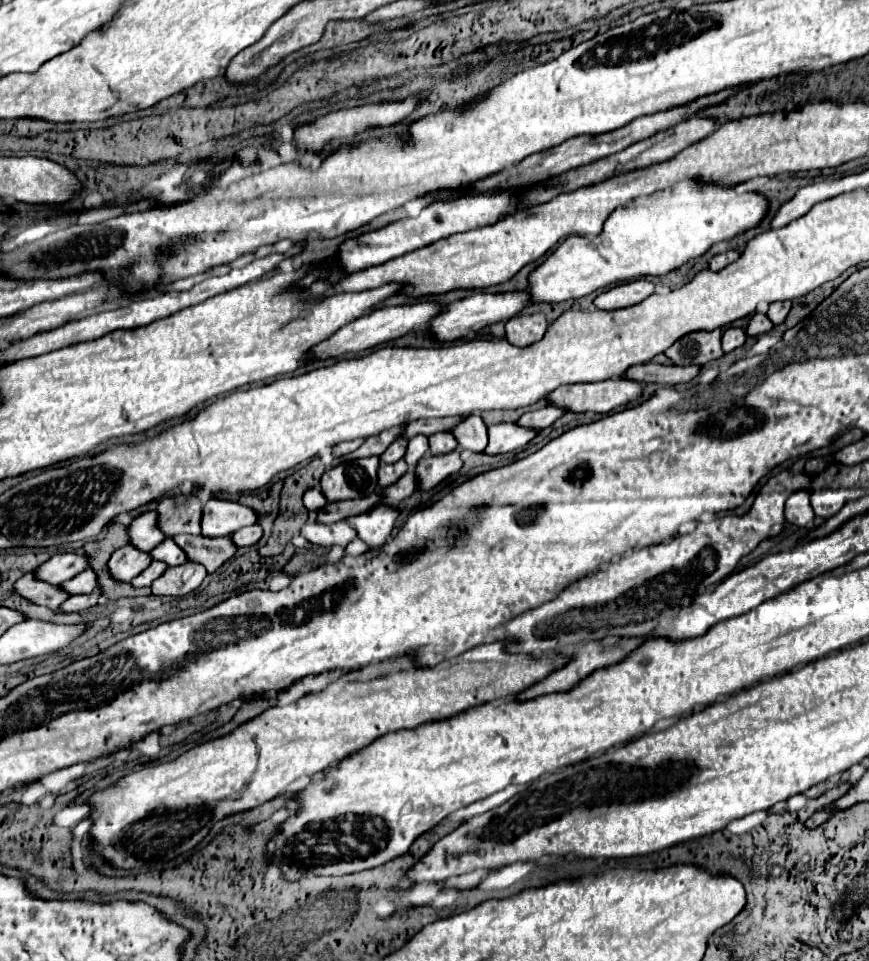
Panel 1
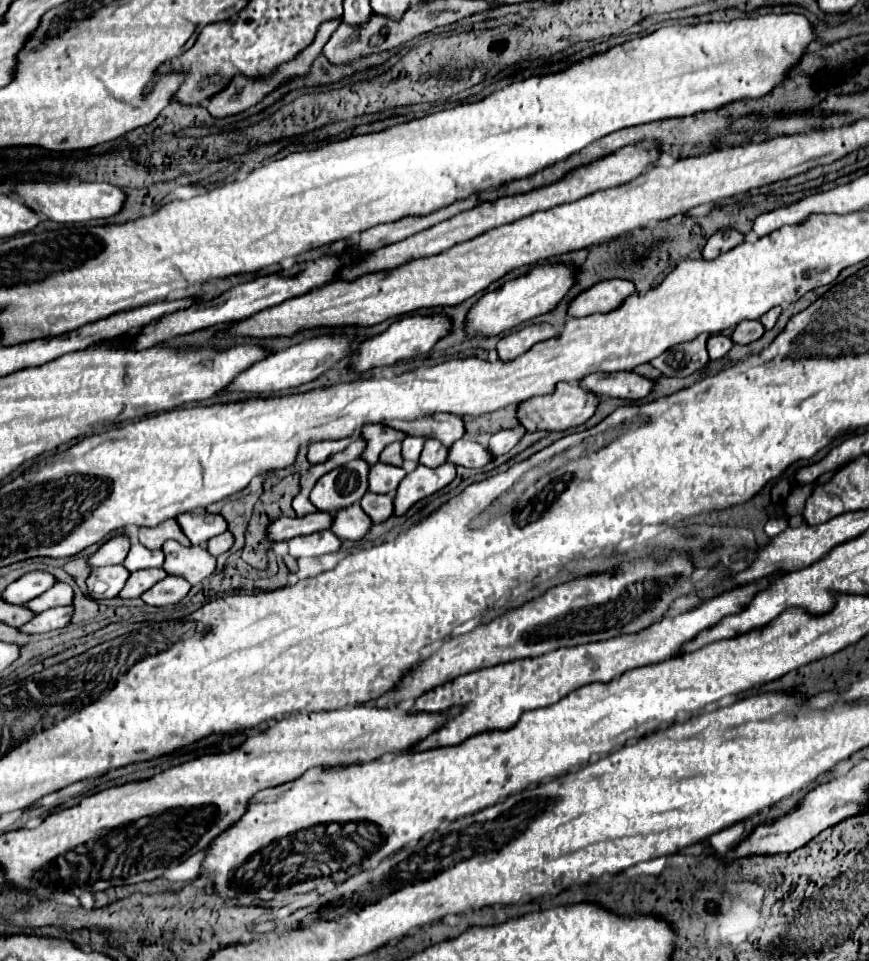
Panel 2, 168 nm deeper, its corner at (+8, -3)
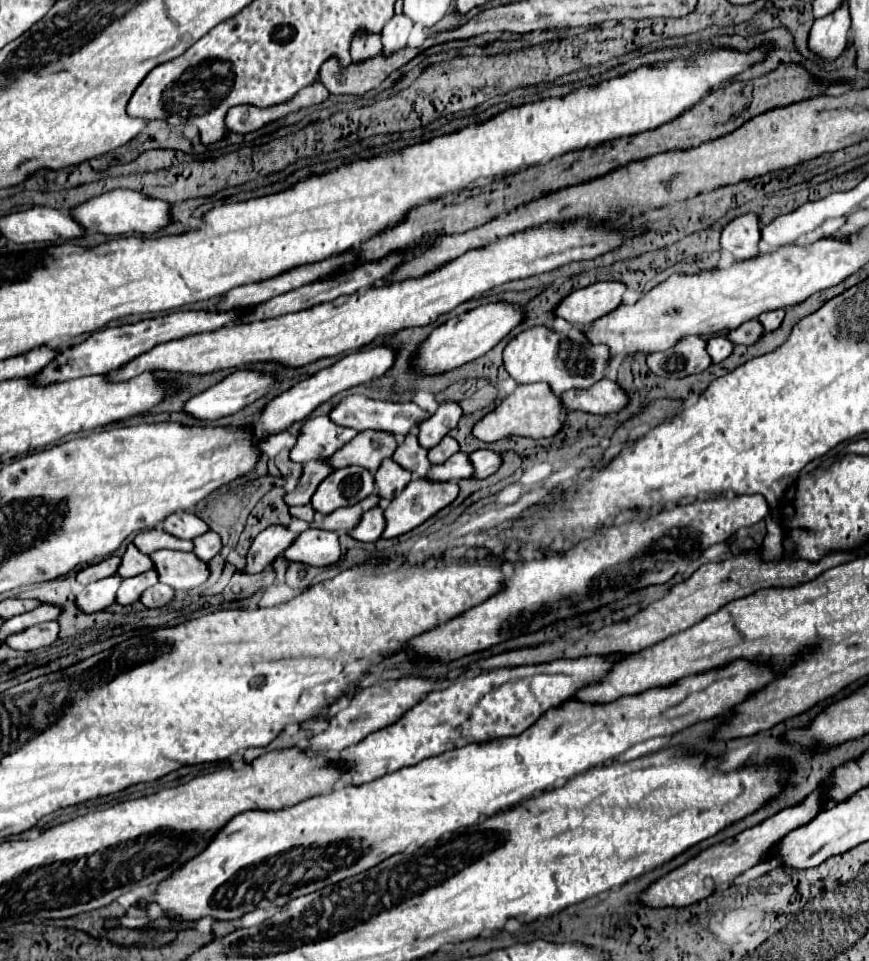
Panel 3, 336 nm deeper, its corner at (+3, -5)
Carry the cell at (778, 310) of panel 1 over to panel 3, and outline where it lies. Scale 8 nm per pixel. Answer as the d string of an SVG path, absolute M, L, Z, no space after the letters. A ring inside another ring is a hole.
M777 310L777 312L765 312L765 314L761 314L761 316L757 316L757 320L763 324L763 328L765 328L767 332L771 332L771 330L775 330L777 326L781 326L783 316L785 316L785 310Z

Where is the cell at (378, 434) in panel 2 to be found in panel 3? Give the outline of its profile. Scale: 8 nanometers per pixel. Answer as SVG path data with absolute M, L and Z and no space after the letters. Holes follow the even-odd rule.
M359 432L349 444L325 458L325 464L329 464L333 470L357 464L375 474L381 460L391 458L395 448L397 438L389 432Z

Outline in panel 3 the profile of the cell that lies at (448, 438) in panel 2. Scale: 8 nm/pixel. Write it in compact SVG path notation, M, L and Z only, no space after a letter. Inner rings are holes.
M347 396L337 406L333 406L333 410L329 412L329 418L333 422L337 422L339 426L355 428L357 432L363 432L363 430L383 430L383 432L391 432L395 436L405 436L409 432L415 432L415 426L419 426L421 420L425 420L429 416L431 416L429 412L421 410L413 402L401 402L401 404L397 404L397 402L371 400L367 396Z

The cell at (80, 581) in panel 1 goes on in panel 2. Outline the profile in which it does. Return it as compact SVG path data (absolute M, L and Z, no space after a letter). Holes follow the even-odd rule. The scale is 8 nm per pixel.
M56 582L56 586L52 586L50 590L32 598L28 602L28 608L34 610L36 614L40 614L40 612L54 608L54 606L68 606L68 604L72 604L72 598L74 598L72 586L66 582Z

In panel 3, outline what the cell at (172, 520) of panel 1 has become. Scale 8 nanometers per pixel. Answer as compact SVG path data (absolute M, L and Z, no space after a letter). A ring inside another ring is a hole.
M153 528L153 530L139 532L139 534L135 536L133 544L135 544L143 554L153 554L155 550L161 550L161 548L179 550L179 552L191 552L191 550L193 550L193 542L191 542L191 540L181 540L181 538L169 536L169 534L163 532L161 528Z

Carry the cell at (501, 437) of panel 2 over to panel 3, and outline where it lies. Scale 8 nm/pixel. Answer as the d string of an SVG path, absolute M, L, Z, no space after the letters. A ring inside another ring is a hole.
M477 450L469 454L469 460L473 464L473 476L471 478L487 478L501 466L501 454L489 452L489 450Z

